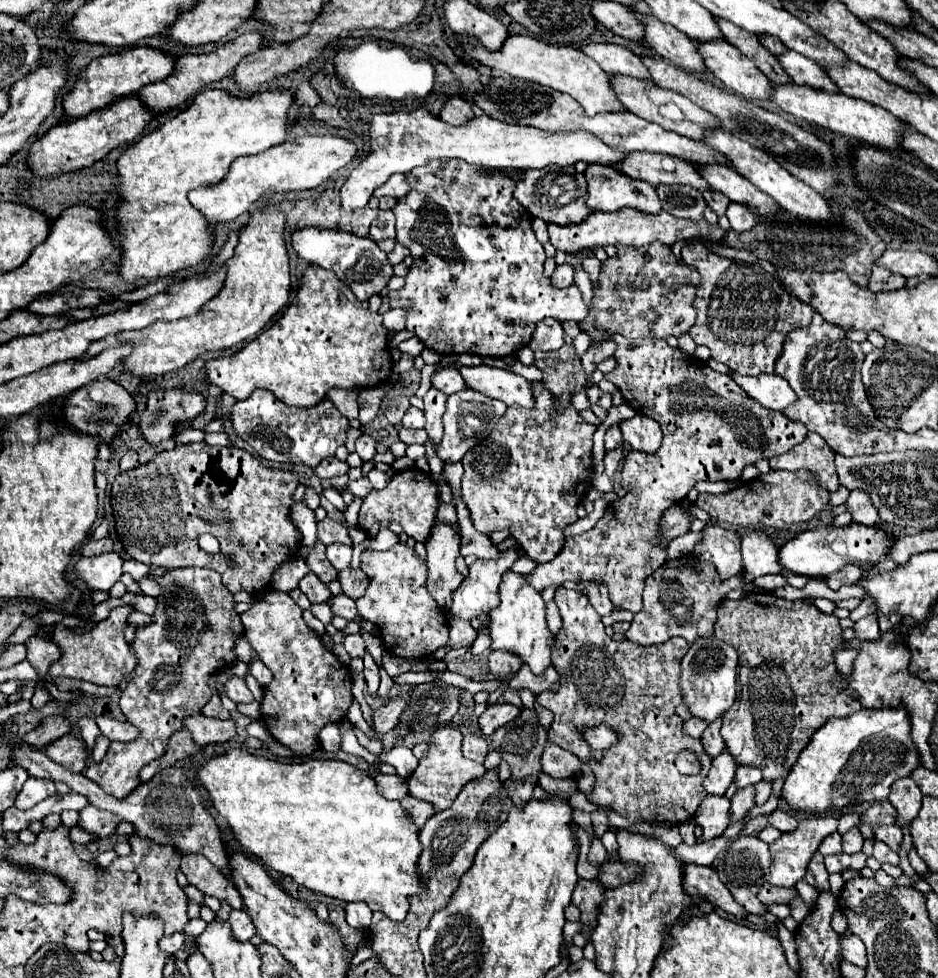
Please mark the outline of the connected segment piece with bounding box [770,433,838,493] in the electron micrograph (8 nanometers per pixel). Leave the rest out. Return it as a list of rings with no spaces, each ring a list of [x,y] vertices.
[[[808,433],[802,443],[794,445],[794,449],[772,457],[770,459],[772,469],[786,469],[786,471],[798,471],[802,467],[814,471],[818,475],[818,483],[834,493],[838,489],[838,475],[834,467],[834,451],[818,433]]]

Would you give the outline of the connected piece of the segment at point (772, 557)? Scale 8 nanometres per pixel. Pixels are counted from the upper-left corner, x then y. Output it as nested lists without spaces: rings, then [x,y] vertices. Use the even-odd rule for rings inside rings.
[[[750,531],[742,537],[744,575],[752,581],[766,573],[780,573],[778,545],[764,531]]]

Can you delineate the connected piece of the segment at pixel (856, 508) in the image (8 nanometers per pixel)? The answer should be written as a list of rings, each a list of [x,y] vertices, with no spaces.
[[[852,491],[848,501],[846,501],[846,507],[852,513],[852,519],[856,523],[876,525],[878,523],[878,511],[874,509],[870,497],[866,497],[866,495],[868,493],[864,493],[864,491]]]

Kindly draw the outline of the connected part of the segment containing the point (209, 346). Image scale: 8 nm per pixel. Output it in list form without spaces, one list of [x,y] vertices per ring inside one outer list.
[[[272,207],[264,213],[252,215],[246,227],[240,231],[234,257],[228,259],[228,275],[222,291],[210,299],[198,315],[178,321],[158,321],[142,331],[128,331],[112,337],[104,337],[90,345],[84,357],[98,355],[106,345],[132,343],[132,355],[124,359],[126,369],[136,375],[162,375],[176,371],[206,351],[224,351],[246,339],[256,337],[264,325],[286,305],[290,293],[290,267],[284,243],[284,215]]]

